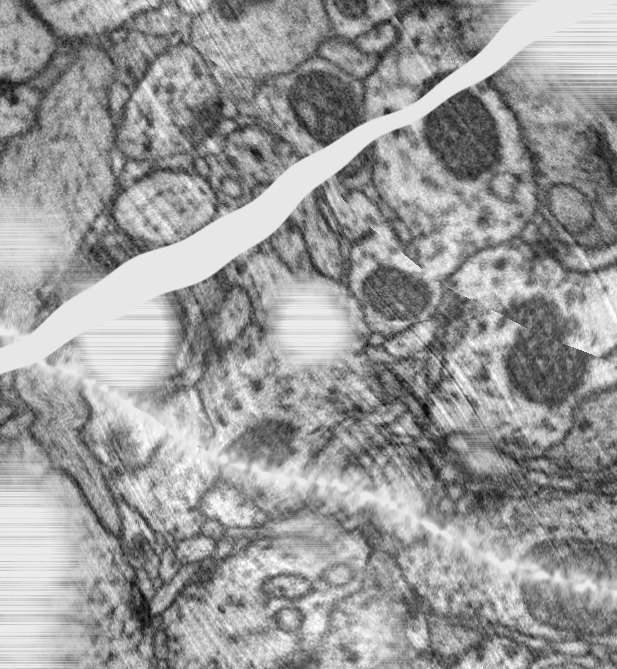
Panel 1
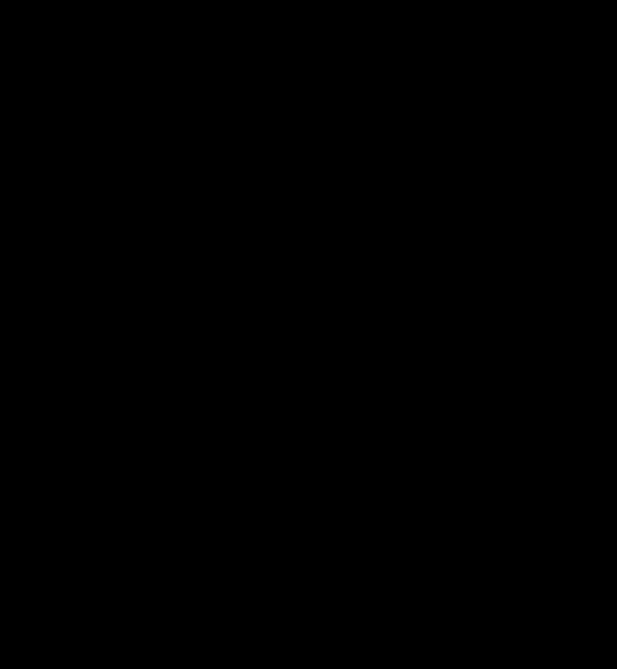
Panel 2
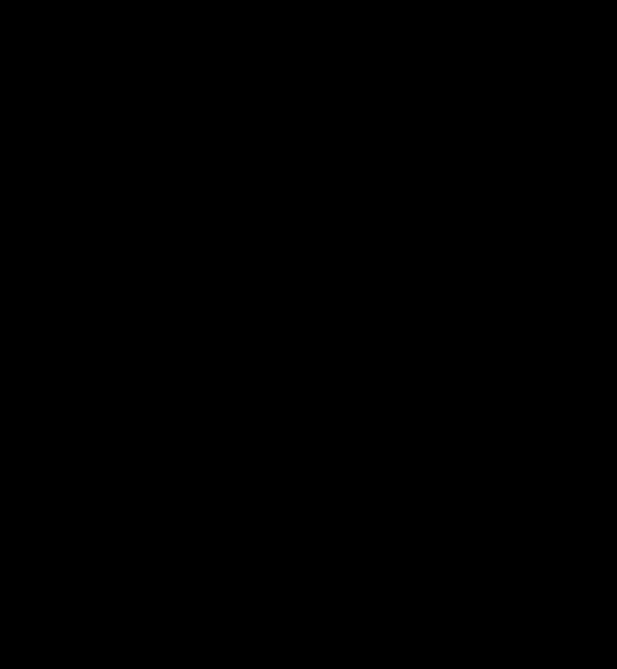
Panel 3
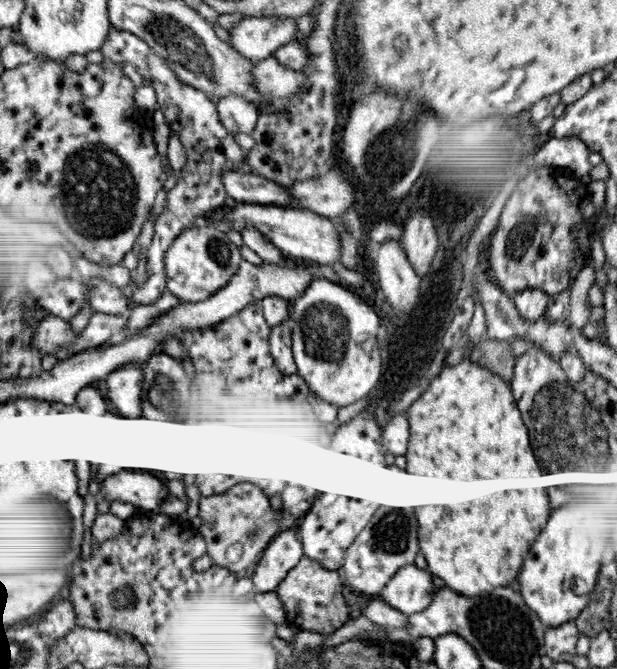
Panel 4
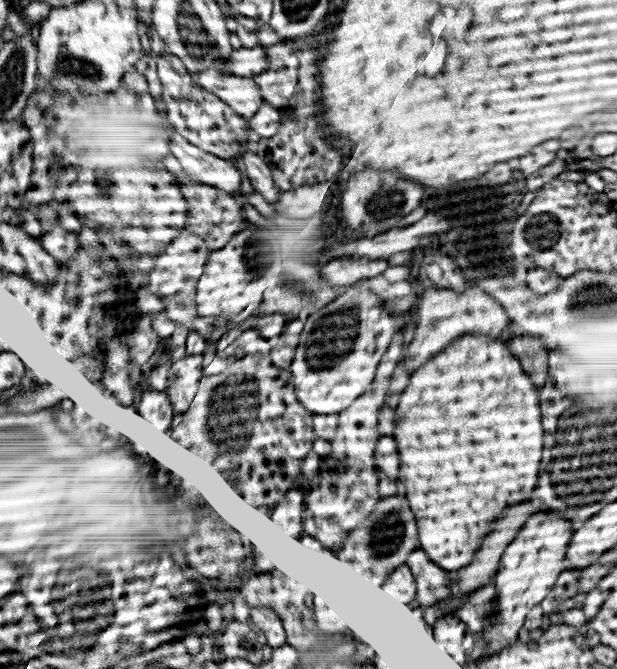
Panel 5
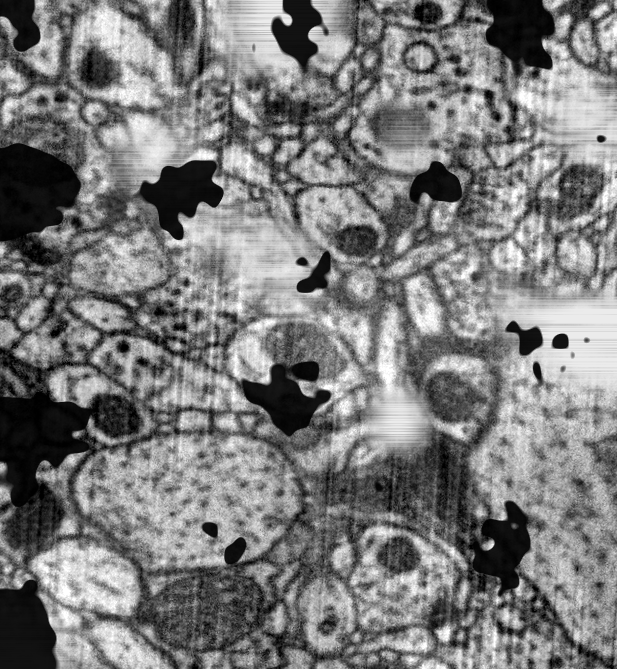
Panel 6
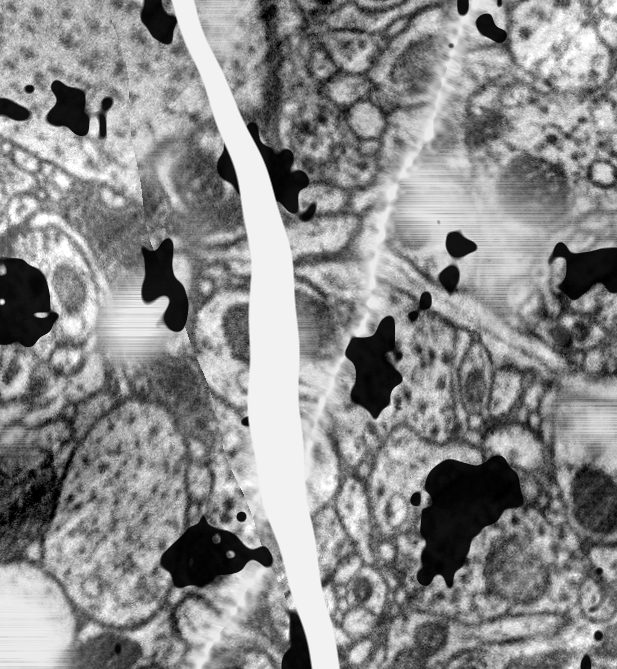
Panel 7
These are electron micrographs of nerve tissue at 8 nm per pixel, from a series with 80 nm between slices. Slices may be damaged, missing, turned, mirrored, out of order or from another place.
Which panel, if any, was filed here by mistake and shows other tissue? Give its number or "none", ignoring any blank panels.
1

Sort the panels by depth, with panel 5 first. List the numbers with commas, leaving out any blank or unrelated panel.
5, 6, 7, 4

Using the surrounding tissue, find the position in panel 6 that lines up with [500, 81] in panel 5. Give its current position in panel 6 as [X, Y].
[586, 519]

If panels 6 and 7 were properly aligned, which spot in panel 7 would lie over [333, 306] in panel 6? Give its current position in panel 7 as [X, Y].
[346, 292]

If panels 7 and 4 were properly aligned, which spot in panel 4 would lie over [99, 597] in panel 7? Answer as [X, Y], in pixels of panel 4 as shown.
[492, 558]

